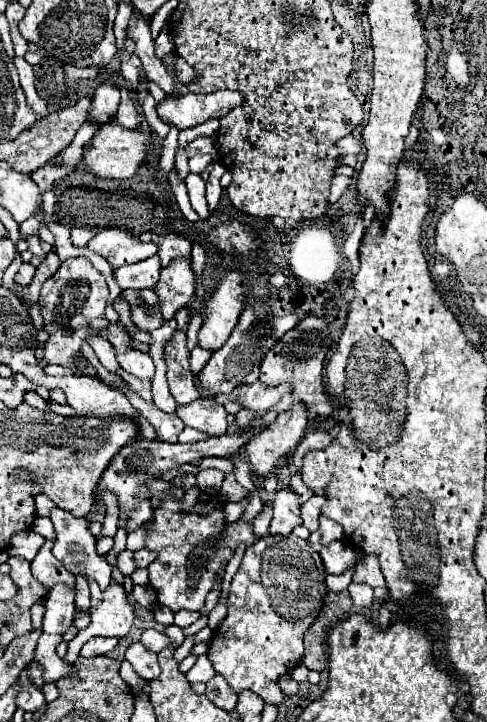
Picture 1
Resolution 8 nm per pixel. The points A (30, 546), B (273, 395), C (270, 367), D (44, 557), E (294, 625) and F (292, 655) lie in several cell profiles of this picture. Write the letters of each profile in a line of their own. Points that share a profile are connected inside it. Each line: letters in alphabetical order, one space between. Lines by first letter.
A
B
C
D
E F

